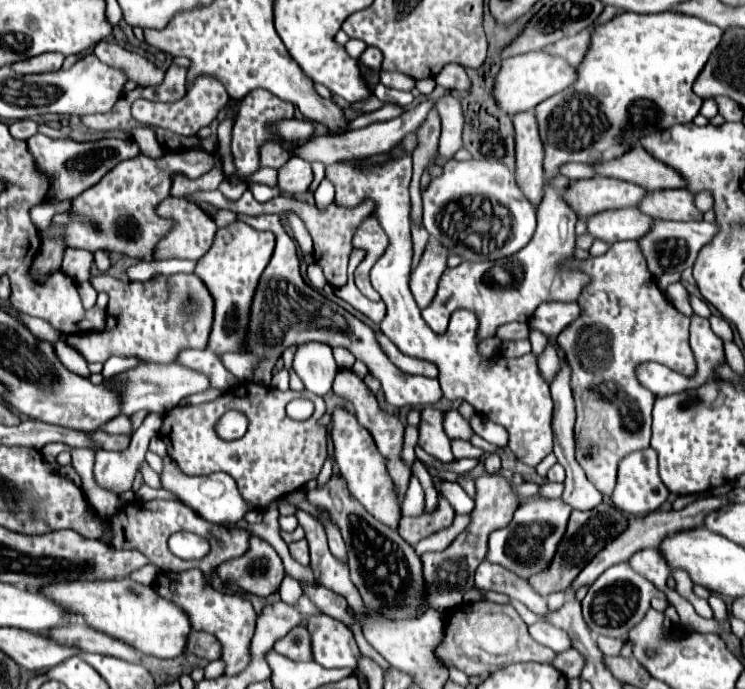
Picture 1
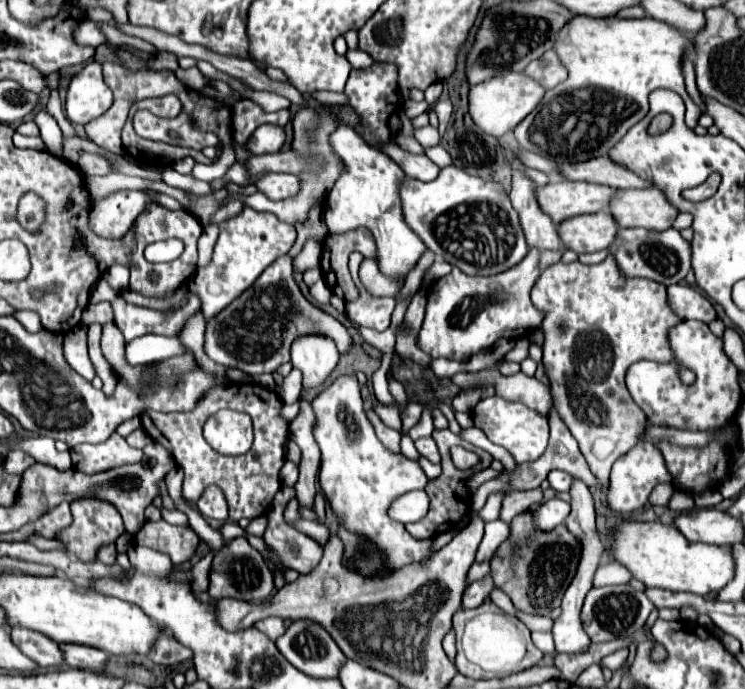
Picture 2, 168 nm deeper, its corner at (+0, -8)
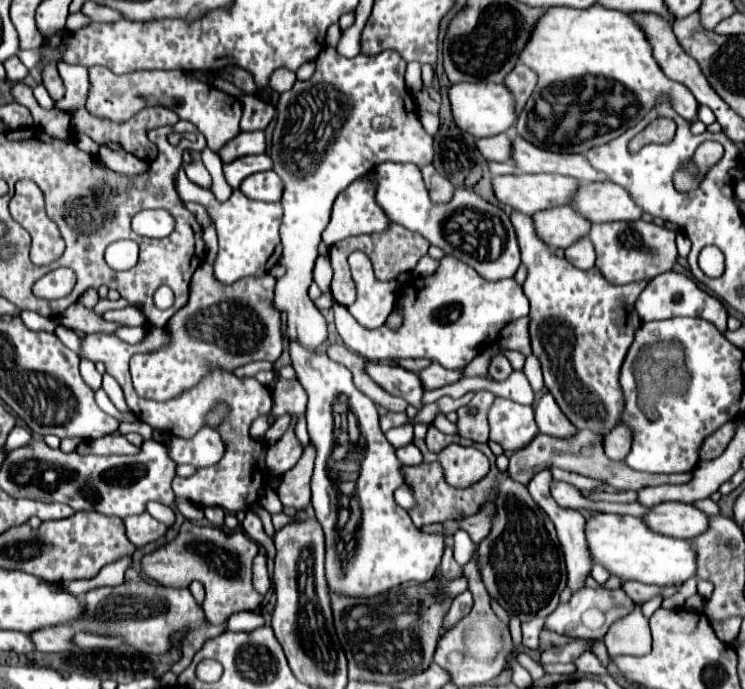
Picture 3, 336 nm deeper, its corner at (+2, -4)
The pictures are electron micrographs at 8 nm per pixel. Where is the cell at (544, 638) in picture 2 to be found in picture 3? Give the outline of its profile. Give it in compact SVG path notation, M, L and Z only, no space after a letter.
M532 619L522 623L522 645L528 649L536 649L538 647L538 635L542 631L544 619Z

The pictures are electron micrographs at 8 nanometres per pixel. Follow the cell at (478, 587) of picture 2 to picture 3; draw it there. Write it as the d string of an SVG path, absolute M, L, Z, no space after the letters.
M464 591L448 607L448 615L444 615L444 631L452 627L452 623L458 623L462 617L466 617L470 609L472 609L472 595L470 591Z

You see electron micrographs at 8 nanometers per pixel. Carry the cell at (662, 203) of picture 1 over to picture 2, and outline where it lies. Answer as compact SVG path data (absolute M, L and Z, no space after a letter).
M658 187L648 189L626 189L616 191L610 203L610 213L620 227L644 227L664 231L672 227L678 217L678 209L668 203L666 195Z

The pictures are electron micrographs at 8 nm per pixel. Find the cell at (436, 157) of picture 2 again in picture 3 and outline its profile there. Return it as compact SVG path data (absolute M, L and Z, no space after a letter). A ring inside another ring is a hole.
M324 47L320 59L316 59L316 71L306 81L296 81L294 87L280 95L276 103L276 125L270 141L270 157L273 170L280 175L284 183L282 207L284 217L280 225L282 239L282 257L280 265L286 267L286 275L278 279L274 291L274 307L284 309L288 315L288 339L298 339L306 347L318 349L326 341L326 319L314 307L308 297L308 287L312 283L312 269L318 257L318 245L322 241L322 231L330 221L332 203L354 179L366 175L376 165L384 161L394 163L414 163L424 167L432 161L432 137L424 131L418 121L416 101L404 85L406 63L396 55L396 51L382 51L378 55L356 55L346 59L336 53L332 47ZM285 165L294 165L291 172Z

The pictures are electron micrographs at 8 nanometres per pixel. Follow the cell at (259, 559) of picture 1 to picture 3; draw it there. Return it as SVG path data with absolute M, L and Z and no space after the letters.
M184 521L174 539L142 555L140 571L148 579L174 589L188 587L192 581L200 581L206 589L202 603L204 615L208 615L212 623L220 623L236 611L252 611L260 607L264 597L252 585L252 559L258 555L258 549L260 545L242 531L226 535L218 527Z

